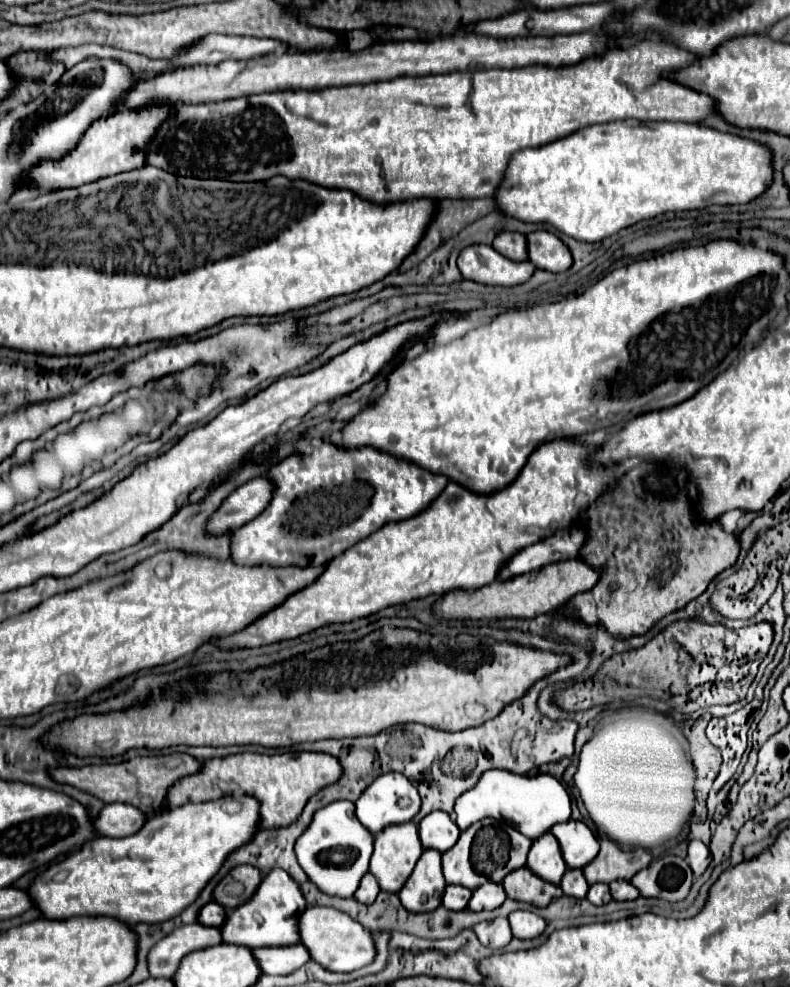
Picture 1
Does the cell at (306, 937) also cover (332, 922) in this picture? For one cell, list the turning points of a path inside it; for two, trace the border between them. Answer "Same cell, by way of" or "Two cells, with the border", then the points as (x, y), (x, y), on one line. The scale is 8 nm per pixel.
Same cell, by way of (319, 931)

